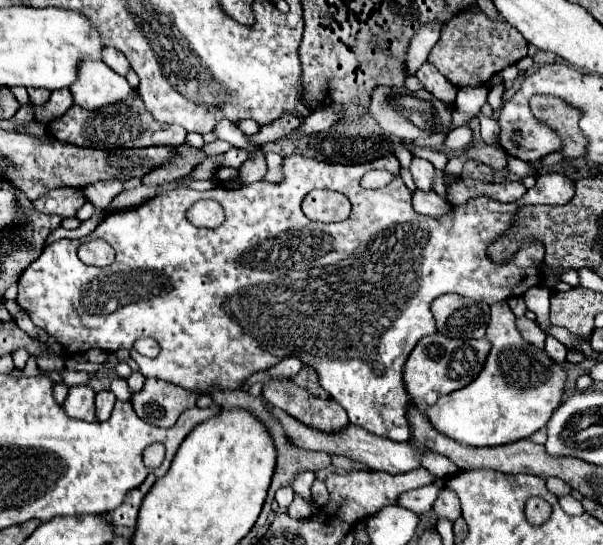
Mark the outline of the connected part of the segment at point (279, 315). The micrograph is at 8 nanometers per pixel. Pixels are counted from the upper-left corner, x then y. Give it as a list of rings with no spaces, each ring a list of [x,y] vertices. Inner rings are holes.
[[[292,155],[284,159],[284,181],[280,185],[274,183],[266,183],[266,181],[258,181],[258,183],[250,183],[250,185],[242,185],[240,189],[228,191],[222,187],[210,189],[210,191],[194,191],[190,187],[178,187],[166,195],[158,195],[138,207],[126,209],[126,211],[114,211],[114,215],[106,215],[100,225],[82,239],[60,239],[54,241],[50,247],[46,247],[42,251],[42,257],[38,257],[38,261],[34,261],[34,265],[30,265],[30,269],[26,269],[26,273],[22,273],[22,277],[18,279],[18,297],[16,303],[18,307],[30,315],[32,323],[40,329],[44,329],[50,337],[56,339],[56,343],[62,347],[62,351],[66,355],[80,355],[86,353],[88,349],[102,349],[108,353],[114,353],[118,349],[130,349],[132,359],[140,365],[140,371],[144,377],[156,377],[174,385],[180,385],[184,389],[190,391],[202,391],[206,393],[212,387],[226,387],[226,389],[238,389],[240,383],[252,375],[254,371],[264,371],[274,367],[276,363],[280,363],[286,357],[294,357],[298,351],[298,357],[302,363],[314,367],[314,371],[320,377],[320,385],[324,387],[324,391],[338,401],[344,411],[348,413],[350,423],[364,427],[366,431],[392,439],[392,441],[408,441],[410,439],[410,429],[406,423],[406,389],[402,385],[402,367],[410,355],[410,351],[414,349],[414,345],[424,337],[424,335],[432,335],[436,333],[436,323],[430,311],[430,303],[444,295],[444,293],[458,293],[458,295],[472,295],[474,301],[484,301],[488,305],[494,305],[498,301],[506,301],[510,297],[518,297],[524,295],[526,289],[536,287],[542,283],[542,273],[540,273],[540,265],[544,259],[544,249],[538,243],[532,243],[530,247],[522,249],[510,263],[500,265],[490,261],[490,257],[486,255],[486,249],[490,245],[490,241],[494,241],[504,229],[508,229],[512,225],[512,219],[516,215],[516,209],[522,205],[534,205],[534,203],[542,203],[542,205],[566,205],[570,203],[570,199],[574,197],[574,181],[562,173],[546,173],[538,177],[538,183],[528,189],[528,193],[524,197],[520,197],[514,203],[500,203],[496,199],[490,197],[474,197],[468,199],[464,205],[458,207],[450,207],[450,213],[446,213],[444,219],[434,219],[434,217],[426,217],[426,215],[418,215],[412,209],[410,203],[410,189],[404,185],[404,181],[398,177],[398,159],[394,155],[386,155],[386,157],[378,157],[378,161],[370,161],[366,165],[338,165],[338,163],[322,163],[318,159],[306,159],[300,155]],[[370,169],[386,169],[390,173],[394,173],[396,177],[392,179],[392,183],[388,183],[384,189],[376,189],[376,191],[366,191],[360,187],[360,179],[366,171]],[[312,189],[330,189],[330,191],[342,191],[350,203],[352,203],[352,213],[346,221],[340,223],[318,223],[318,221],[310,221],[308,217],[304,217],[300,203],[306,197],[308,191]],[[200,199],[216,199],[226,213],[226,221],[216,227],[216,229],[206,229],[206,227],[194,227],[188,219],[186,219],[186,211],[190,209],[192,203],[200,201]],[[90,239],[104,239],[108,241],[114,251],[116,251],[116,259],[112,265],[108,267],[90,267],[84,265],[76,251],[80,247],[80,243],[86,243]],[[112,297],[118,297],[118,307],[116,311],[112,311]],[[140,337],[154,337],[162,351],[156,359],[148,359],[142,357],[138,351],[132,349],[134,341]]]

